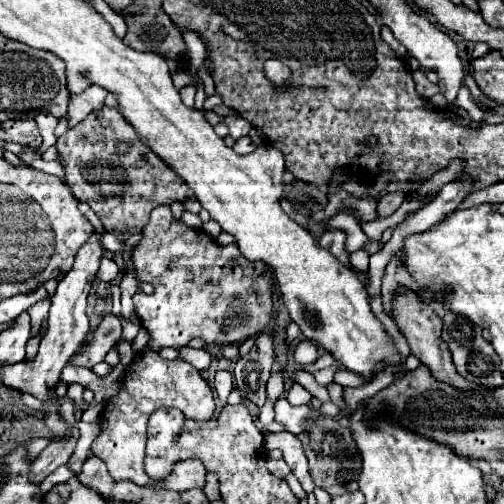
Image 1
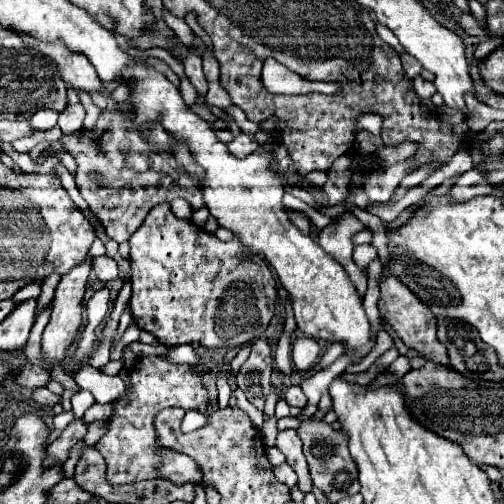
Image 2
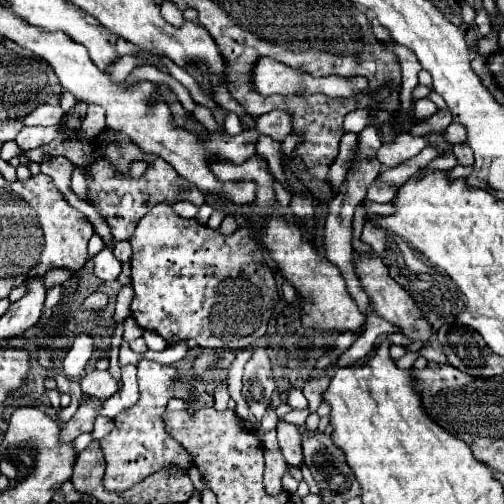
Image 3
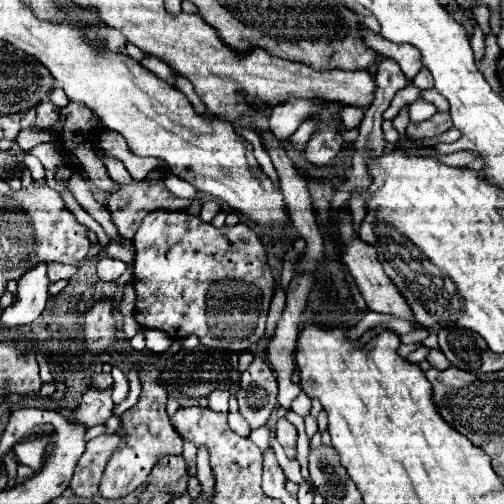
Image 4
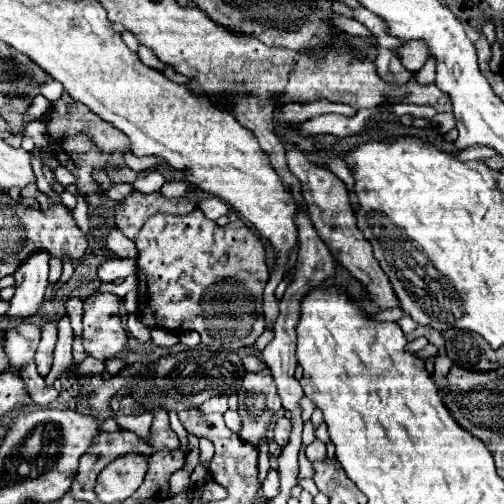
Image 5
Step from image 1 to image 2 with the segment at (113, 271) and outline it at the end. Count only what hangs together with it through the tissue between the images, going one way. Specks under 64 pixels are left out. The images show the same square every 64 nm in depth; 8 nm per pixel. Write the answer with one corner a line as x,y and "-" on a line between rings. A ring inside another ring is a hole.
106,254
92,260
92,270
96,272
96,276
98,276
102,282
112,282
112,280
116,280
116,276
118,276
116,260
112,260
112,258
106,256

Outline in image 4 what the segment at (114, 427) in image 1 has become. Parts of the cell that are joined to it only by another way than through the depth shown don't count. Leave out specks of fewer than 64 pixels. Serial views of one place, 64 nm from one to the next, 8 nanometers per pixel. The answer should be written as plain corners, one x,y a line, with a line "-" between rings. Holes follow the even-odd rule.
146,368
140,374
140,382
142,394
138,398
138,404
122,414
120,434
124,434
128,440
108,460
102,482
98,486
98,494
106,500
118,500
132,494
146,480
160,456
181,455
183,452
184,441
170,424
166,412
166,390
156,380
156,368

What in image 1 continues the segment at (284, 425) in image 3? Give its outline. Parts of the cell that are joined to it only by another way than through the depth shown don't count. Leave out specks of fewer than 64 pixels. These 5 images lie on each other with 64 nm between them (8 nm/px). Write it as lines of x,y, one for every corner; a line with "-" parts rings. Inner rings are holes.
276,432
266,436
266,448
278,448
284,454
284,460
288,462
288,466
292,468
294,476
300,480
302,488
310,494
314,490
314,482
312,476
308,472
308,460
304,456
304,448
300,444
300,440
296,436
292,436
292,432

